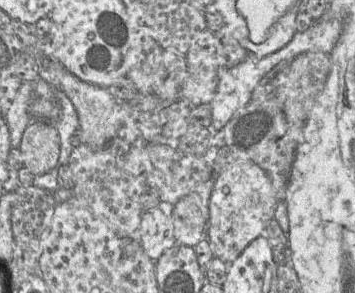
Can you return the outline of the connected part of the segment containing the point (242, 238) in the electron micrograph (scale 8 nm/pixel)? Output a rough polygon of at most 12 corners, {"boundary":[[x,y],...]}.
{"boundary":[[244,161],[219,175],[207,239],[232,263],[264,234],[278,202]]}

